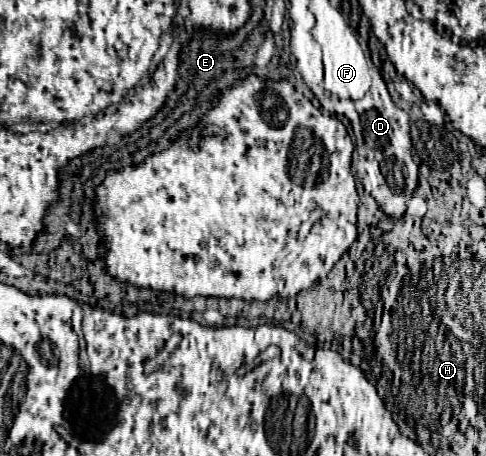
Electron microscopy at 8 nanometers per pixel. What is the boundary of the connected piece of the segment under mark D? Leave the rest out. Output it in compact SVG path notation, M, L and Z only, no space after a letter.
M373 68L373 84L363 96L363 100L339 100L333 102L331 112L343 114L349 118L355 134L357 150L357 176L381 210L391 218L401 218L405 212L405 202L417 186L417 164L411 154L411 136L409 136L409 114L403 112L391 100L385 82L379 70Z

